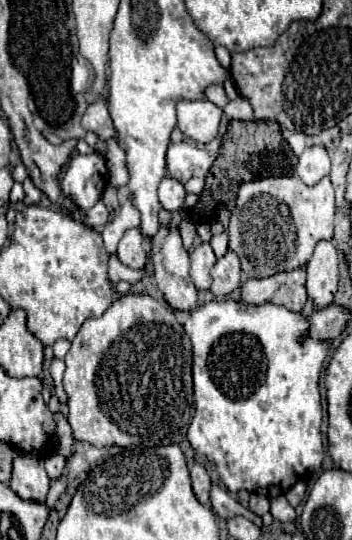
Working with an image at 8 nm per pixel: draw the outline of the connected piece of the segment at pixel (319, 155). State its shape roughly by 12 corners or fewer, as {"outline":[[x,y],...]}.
{"outline":[[323,145],[303,151],[297,175],[305,185],[329,175],[331,159]]}

